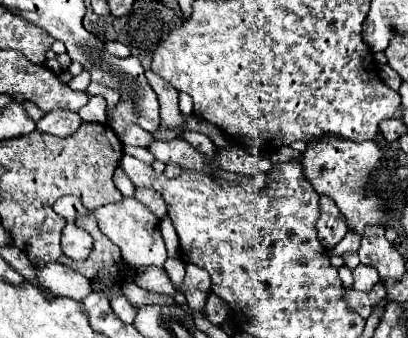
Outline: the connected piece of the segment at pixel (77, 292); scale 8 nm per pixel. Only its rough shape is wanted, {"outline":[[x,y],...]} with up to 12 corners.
{"outline":[[36,266],[40,284],[54,296],[84,300],[90,282],[70,268]]}

